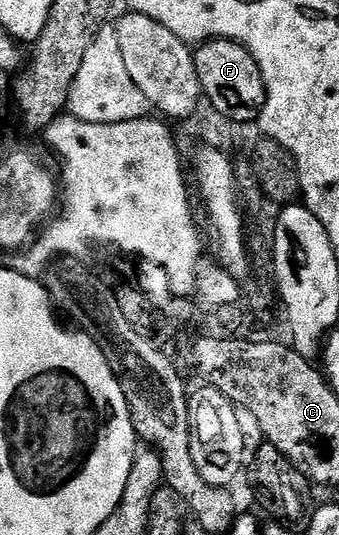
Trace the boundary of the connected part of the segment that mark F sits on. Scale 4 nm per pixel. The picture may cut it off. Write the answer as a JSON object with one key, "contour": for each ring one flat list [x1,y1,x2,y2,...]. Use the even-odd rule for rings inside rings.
{"contour":[[214,39,196,46,193,63,204,100,230,123,240,123,265,106,263,75,251,54,235,41]]}

